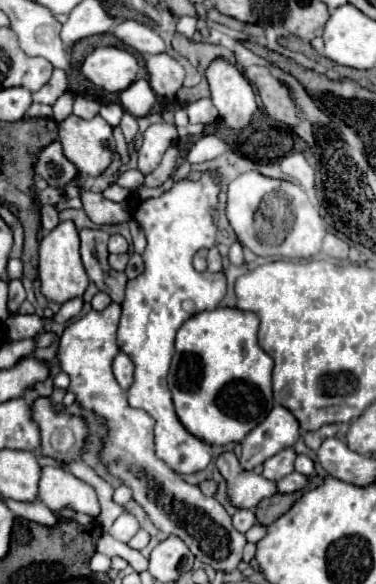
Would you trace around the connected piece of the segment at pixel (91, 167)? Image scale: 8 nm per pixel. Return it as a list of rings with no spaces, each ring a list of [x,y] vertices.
[[[69,114],[59,122],[59,140],[65,156],[89,176],[99,176],[113,160],[115,140],[111,126],[97,114],[91,120],[83,120]]]

